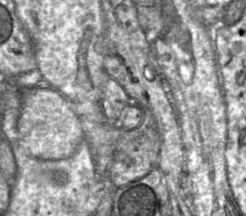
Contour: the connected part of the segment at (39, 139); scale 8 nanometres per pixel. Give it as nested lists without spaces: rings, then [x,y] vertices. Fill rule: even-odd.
[[[43,85],[21,89],[18,134],[22,146],[31,156],[45,160],[66,159],[85,140],[82,122],[75,113],[74,105],[67,98],[50,86]]]

